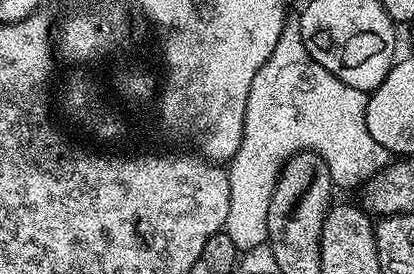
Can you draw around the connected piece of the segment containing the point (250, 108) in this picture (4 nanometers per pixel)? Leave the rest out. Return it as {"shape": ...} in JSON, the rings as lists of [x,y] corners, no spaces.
{"shape":[[[285,18],[278,45],[274,45],[274,53],[270,53],[266,65],[254,73],[250,97],[246,97],[242,145],[238,145],[238,153],[226,167],[230,181],[230,213],[226,213],[224,231],[230,241],[234,241],[237,252],[243,253],[267,244],[266,213],[270,209],[270,197],[280,170],[292,155],[300,151],[313,151],[315,155],[320,155],[330,169],[333,184],[339,188],[359,188],[388,166],[390,152],[378,145],[374,137],[370,137],[370,129],[367,128],[366,105],[369,96],[369,92],[346,85],[337,75],[318,65],[302,41],[299,18]]]}

